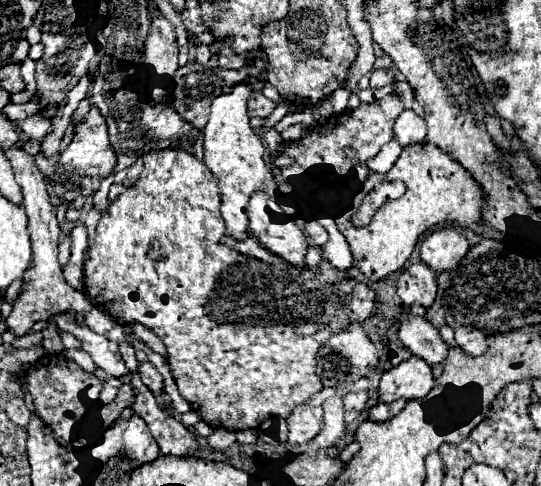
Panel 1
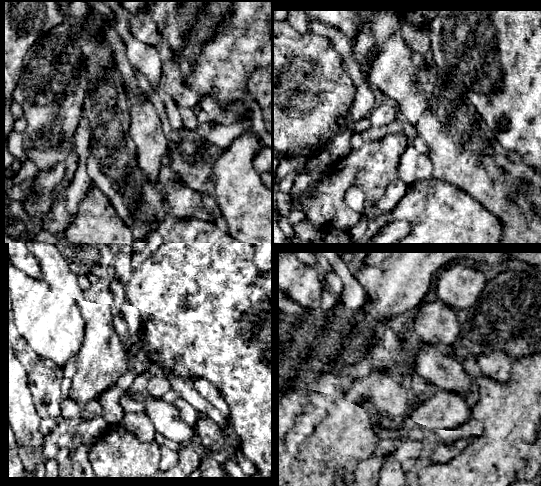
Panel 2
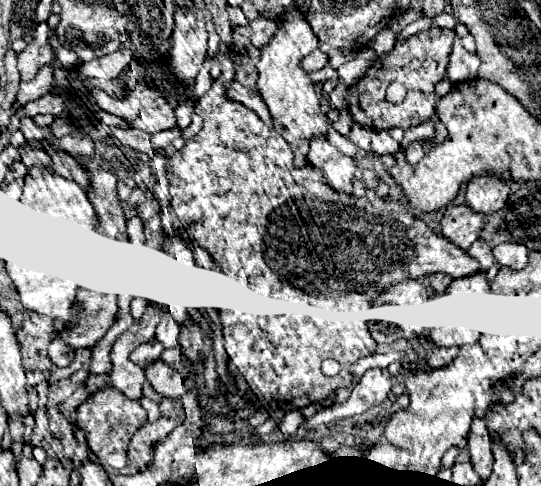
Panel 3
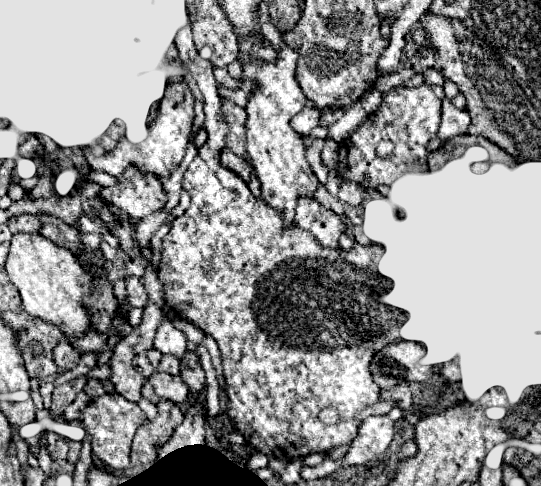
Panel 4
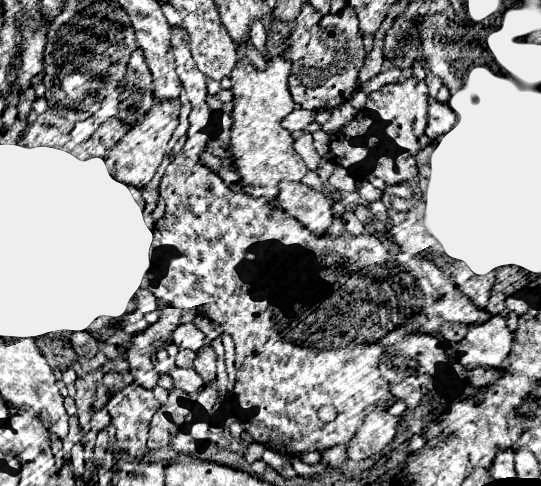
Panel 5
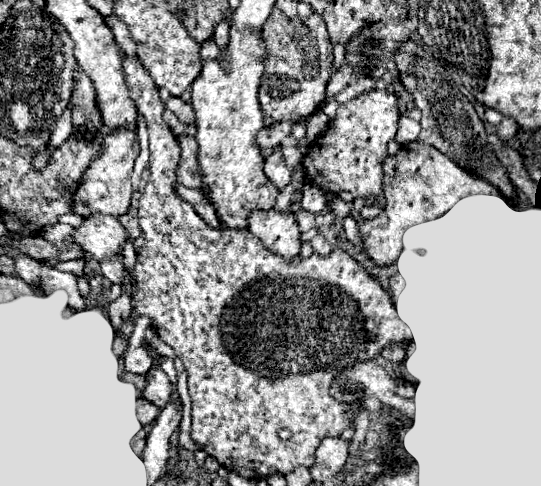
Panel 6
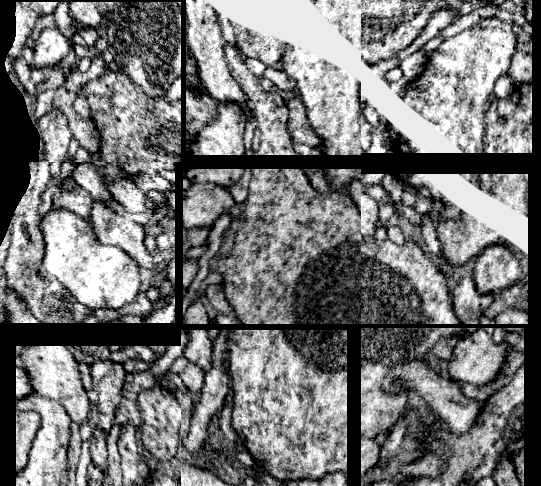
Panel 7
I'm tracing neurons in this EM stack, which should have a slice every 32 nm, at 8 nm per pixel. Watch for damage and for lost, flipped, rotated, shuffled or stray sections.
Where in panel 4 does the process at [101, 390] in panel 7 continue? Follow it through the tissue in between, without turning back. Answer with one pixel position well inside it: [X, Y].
[64, 395]

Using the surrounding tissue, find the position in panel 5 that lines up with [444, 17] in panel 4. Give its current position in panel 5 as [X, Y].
[424, 10]

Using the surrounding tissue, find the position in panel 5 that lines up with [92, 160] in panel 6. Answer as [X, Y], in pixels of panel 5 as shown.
[131, 132]

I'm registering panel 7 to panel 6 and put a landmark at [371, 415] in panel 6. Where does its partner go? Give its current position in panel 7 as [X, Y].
[410, 414]

